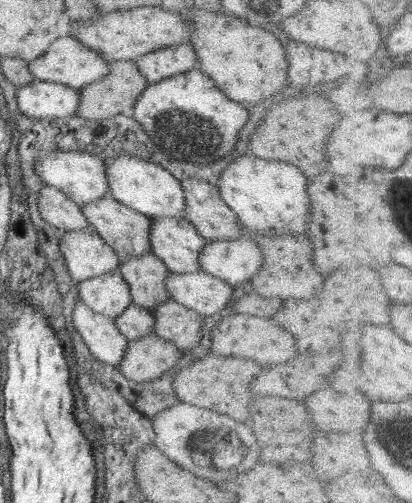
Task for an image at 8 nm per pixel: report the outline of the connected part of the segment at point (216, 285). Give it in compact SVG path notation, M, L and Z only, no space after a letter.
M201 270L170 272L165 280L165 289L171 299L204 317L223 311L233 295L233 286Z

